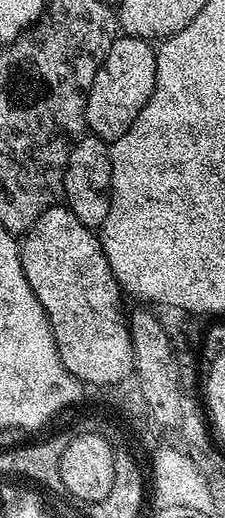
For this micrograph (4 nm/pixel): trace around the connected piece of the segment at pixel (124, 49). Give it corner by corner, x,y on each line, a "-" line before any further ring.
121,35
113,40
88,91
84,111
87,131
105,142
122,138
122,134
126,134
126,130
134,126
134,118
138,118
142,106
146,106
155,85
156,48
137,36

